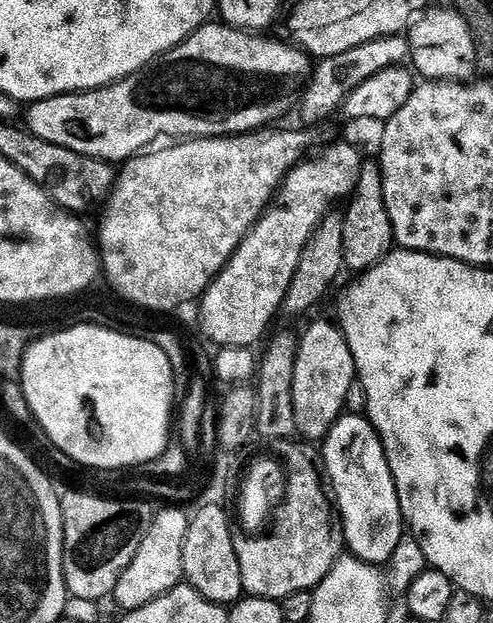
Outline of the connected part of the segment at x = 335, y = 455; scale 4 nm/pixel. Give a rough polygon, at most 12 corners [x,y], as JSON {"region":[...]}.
{"region":[[323,449],[349,553],[377,567],[403,545],[388,456]]}

